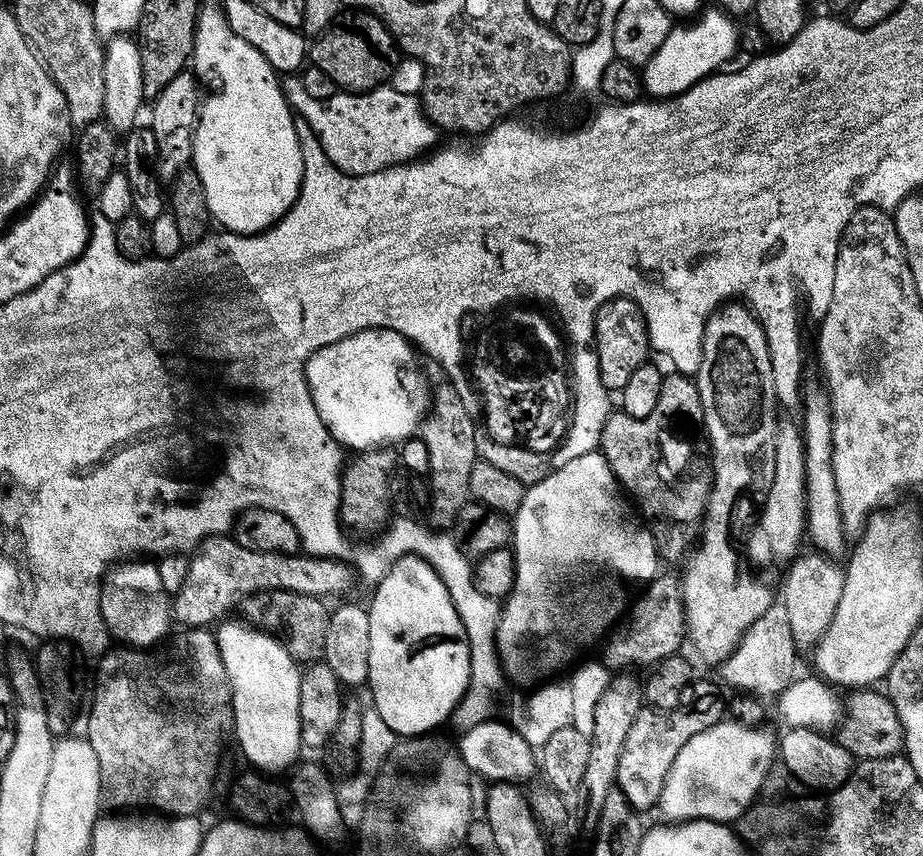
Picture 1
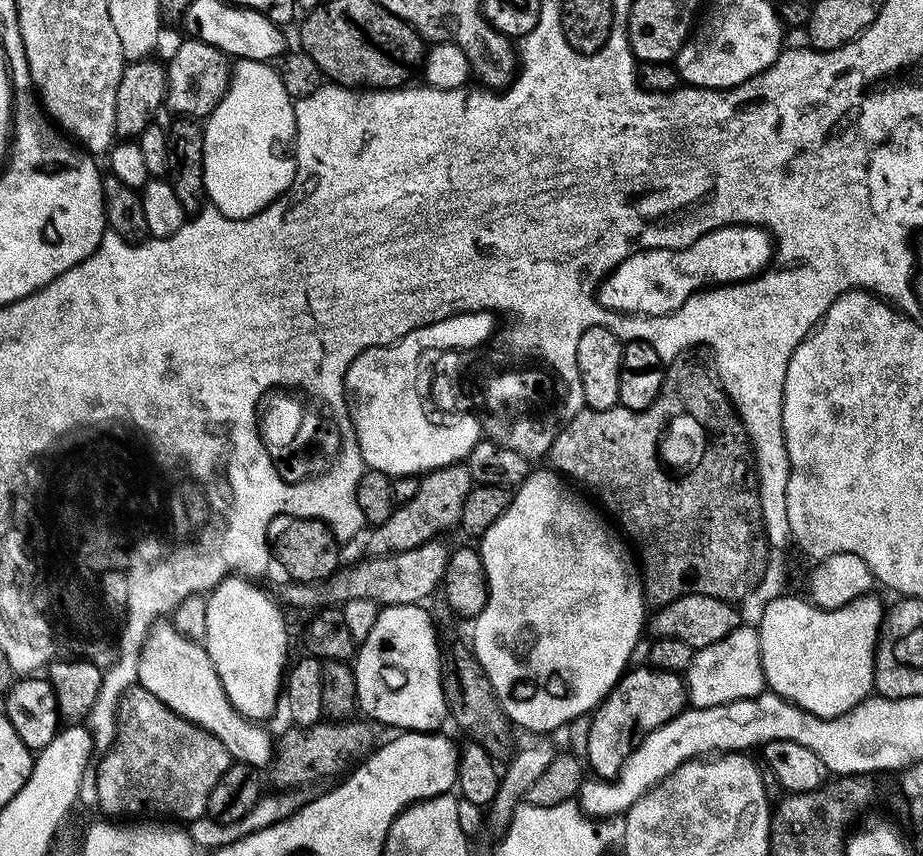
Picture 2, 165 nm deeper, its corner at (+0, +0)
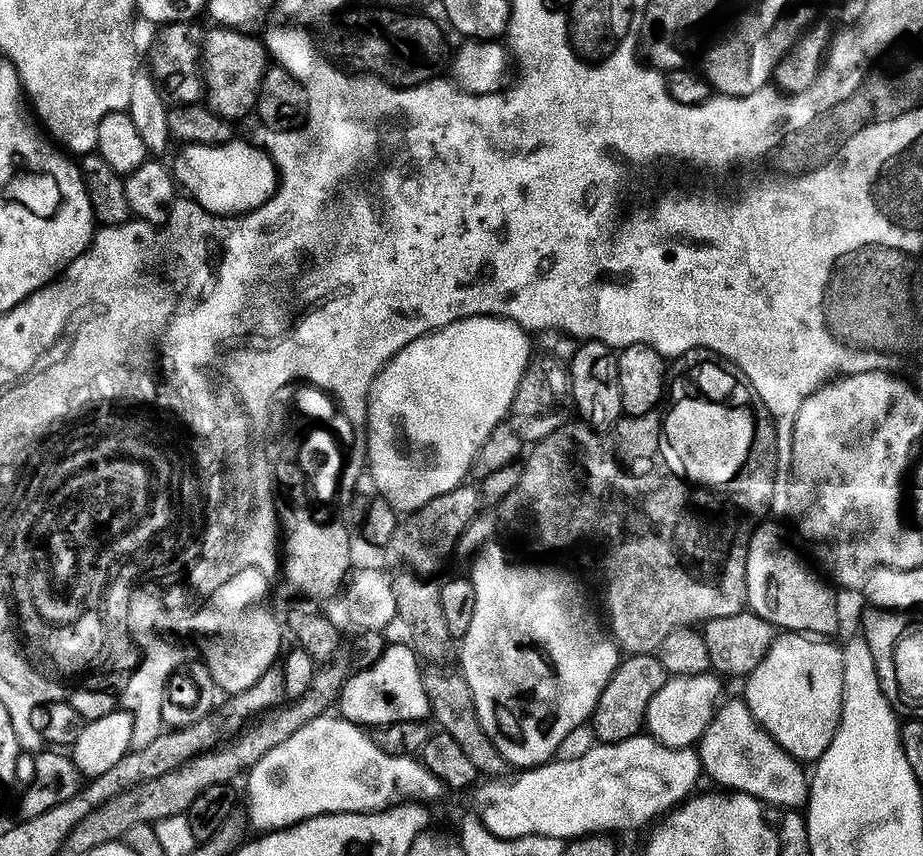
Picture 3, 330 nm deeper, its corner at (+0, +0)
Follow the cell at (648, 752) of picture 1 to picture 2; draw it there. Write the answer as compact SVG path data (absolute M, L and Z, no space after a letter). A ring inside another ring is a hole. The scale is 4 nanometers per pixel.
M629 667L604 701L590 713L588 733L584 736L583 759L593 777L615 780L625 760L638 745L651 732L658 730L658 726L670 722L679 712L684 711L688 704L686 680L681 673L643 667Z

